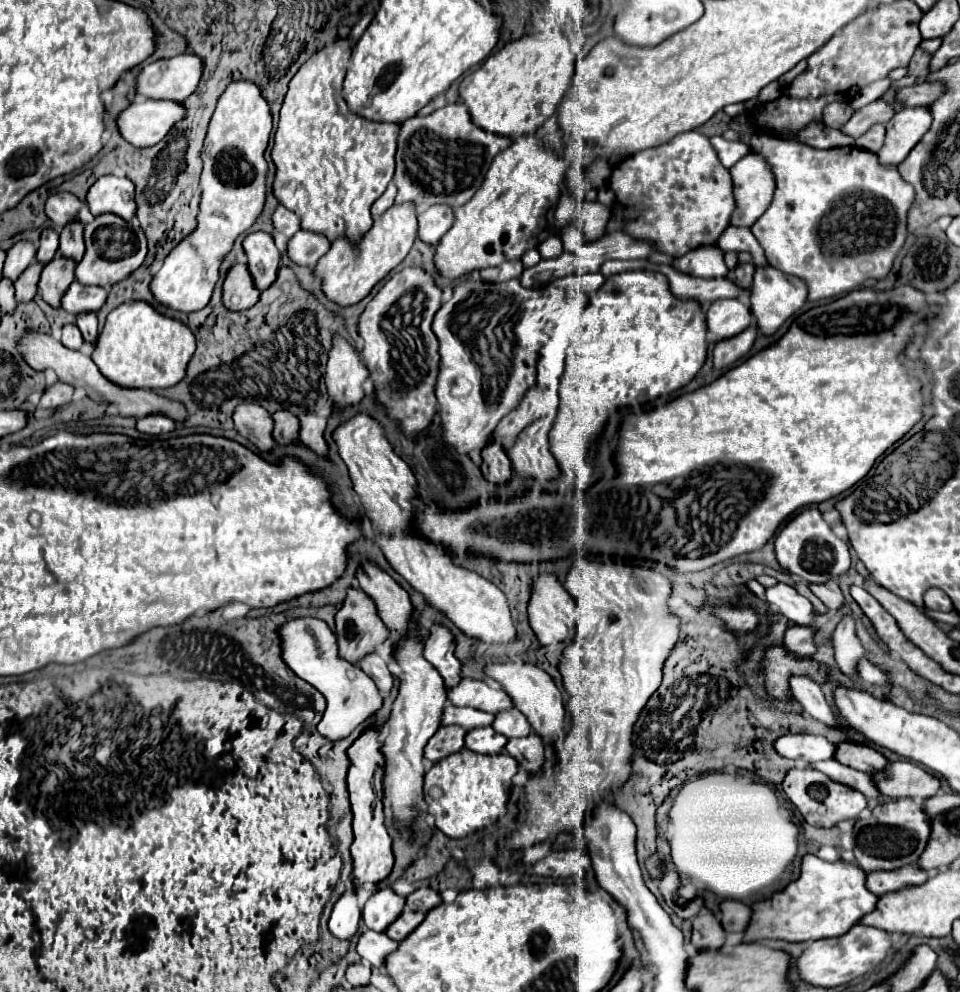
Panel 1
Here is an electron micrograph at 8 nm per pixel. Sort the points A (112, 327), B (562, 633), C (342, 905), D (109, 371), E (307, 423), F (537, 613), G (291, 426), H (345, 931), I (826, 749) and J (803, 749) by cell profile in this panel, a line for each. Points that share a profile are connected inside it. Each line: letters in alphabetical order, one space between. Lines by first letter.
A D
B F
C H
E
G
I J

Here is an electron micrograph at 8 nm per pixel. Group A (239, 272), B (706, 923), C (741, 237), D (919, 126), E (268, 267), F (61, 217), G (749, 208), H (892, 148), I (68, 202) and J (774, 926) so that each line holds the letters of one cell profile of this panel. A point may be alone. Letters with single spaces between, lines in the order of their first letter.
A
B
C
D H
E
F I
G
J

